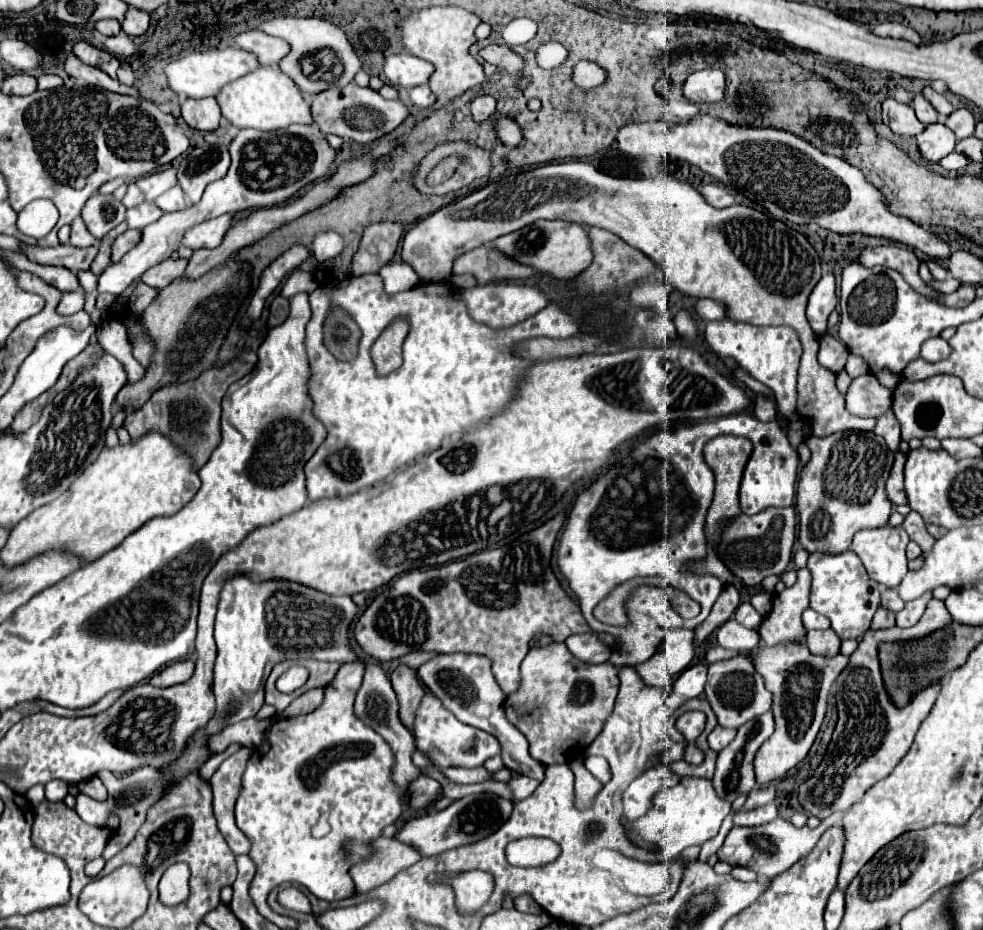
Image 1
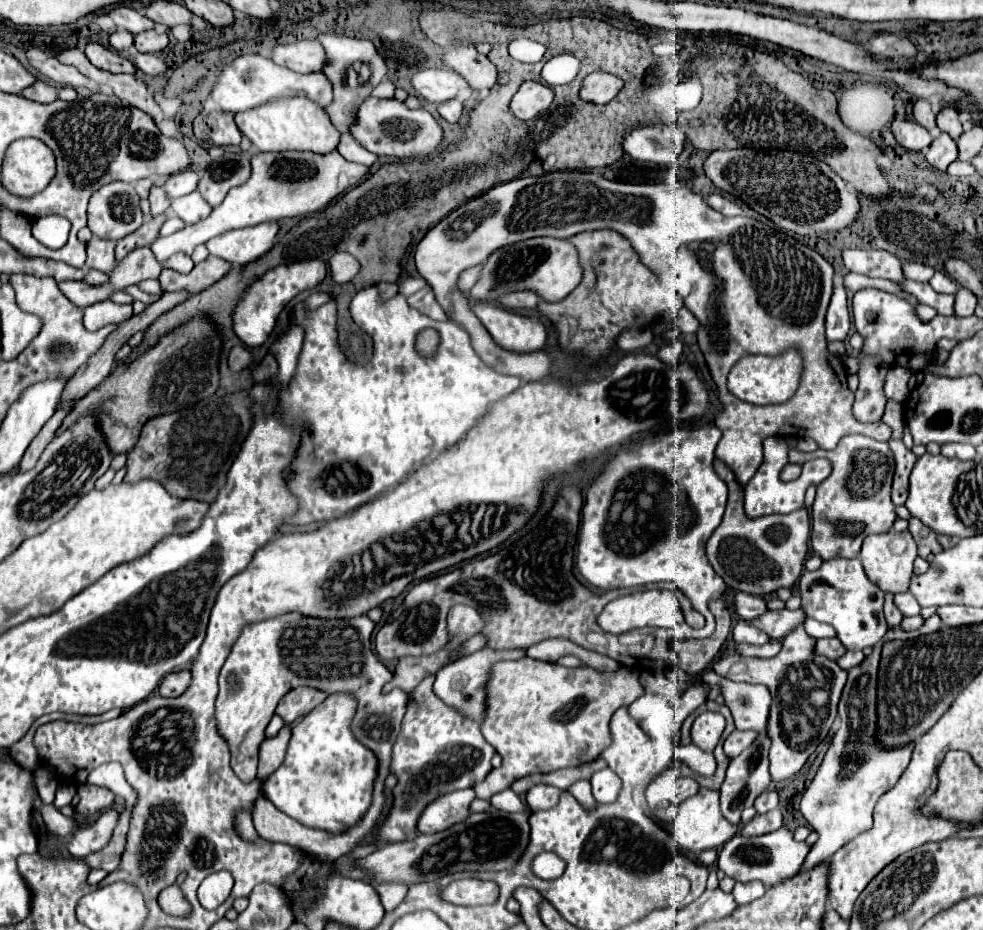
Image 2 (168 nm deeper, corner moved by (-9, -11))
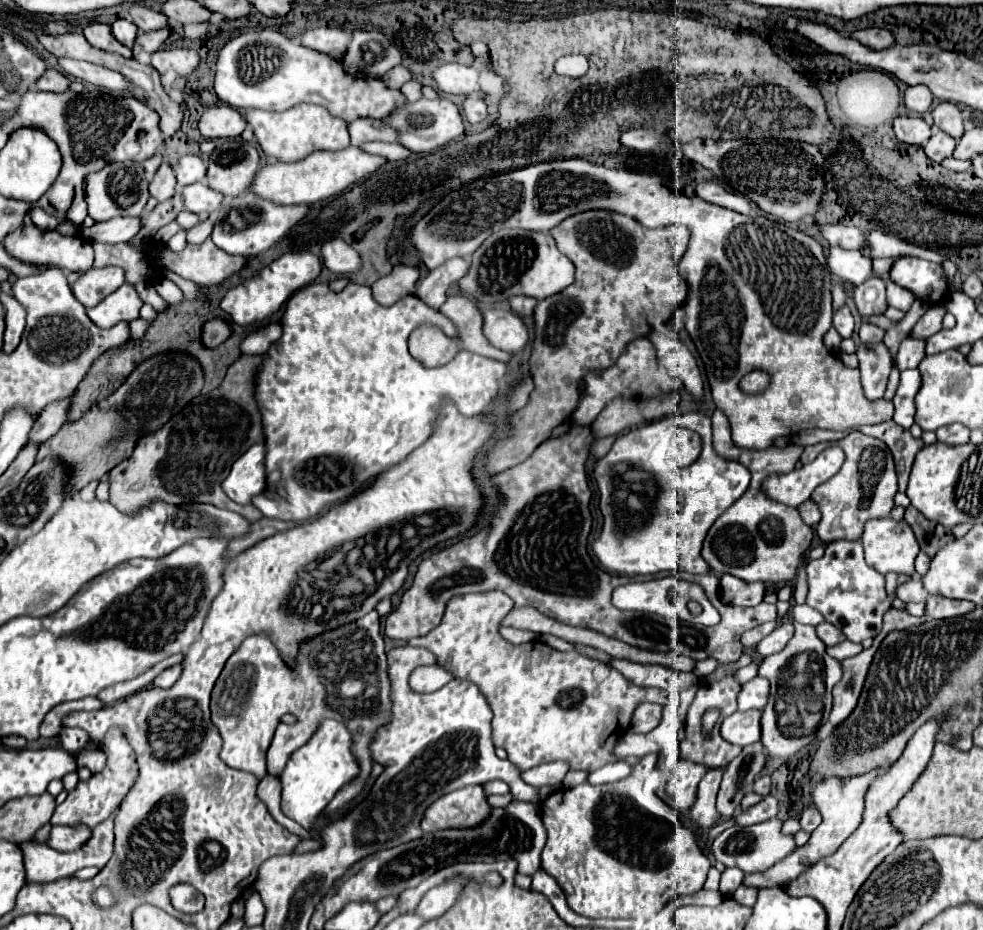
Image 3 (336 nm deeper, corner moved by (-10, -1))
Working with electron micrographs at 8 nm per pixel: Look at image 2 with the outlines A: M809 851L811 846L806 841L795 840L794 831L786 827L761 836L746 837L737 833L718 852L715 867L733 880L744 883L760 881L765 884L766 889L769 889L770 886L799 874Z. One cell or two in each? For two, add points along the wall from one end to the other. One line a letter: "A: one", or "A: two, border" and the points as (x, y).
A: one

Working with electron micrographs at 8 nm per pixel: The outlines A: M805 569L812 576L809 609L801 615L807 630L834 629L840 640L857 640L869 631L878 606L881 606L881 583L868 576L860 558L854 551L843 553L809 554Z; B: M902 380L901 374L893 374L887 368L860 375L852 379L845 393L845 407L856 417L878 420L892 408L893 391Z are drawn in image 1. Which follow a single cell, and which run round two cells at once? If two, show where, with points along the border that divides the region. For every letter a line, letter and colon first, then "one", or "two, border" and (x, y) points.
A: two, border (809, 608), (821, 613), (829, 621), (831, 627)
B: two, border (873, 372), (872, 375), (892, 392)

